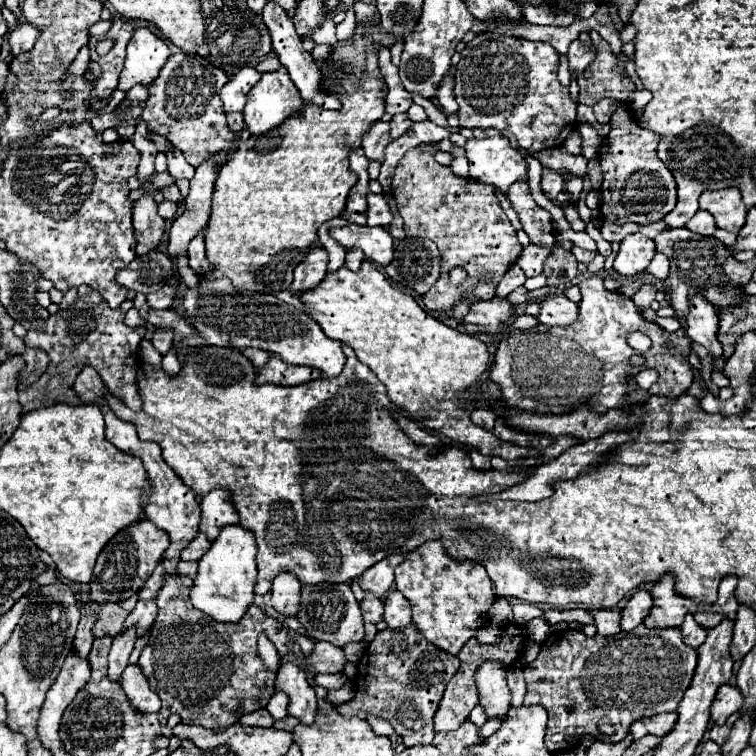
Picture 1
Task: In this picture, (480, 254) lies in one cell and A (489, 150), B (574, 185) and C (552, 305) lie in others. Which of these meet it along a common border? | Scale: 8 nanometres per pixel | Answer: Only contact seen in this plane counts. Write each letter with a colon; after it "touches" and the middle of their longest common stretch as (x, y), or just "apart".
A: touches (482, 182)
B: apart
C: apart

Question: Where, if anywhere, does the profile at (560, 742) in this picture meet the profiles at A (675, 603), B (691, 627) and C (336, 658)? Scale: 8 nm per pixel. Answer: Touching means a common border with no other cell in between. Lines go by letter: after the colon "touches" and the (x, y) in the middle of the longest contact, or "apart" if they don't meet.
A: touches (659, 628)
B: touches (684, 642)
C: apart

